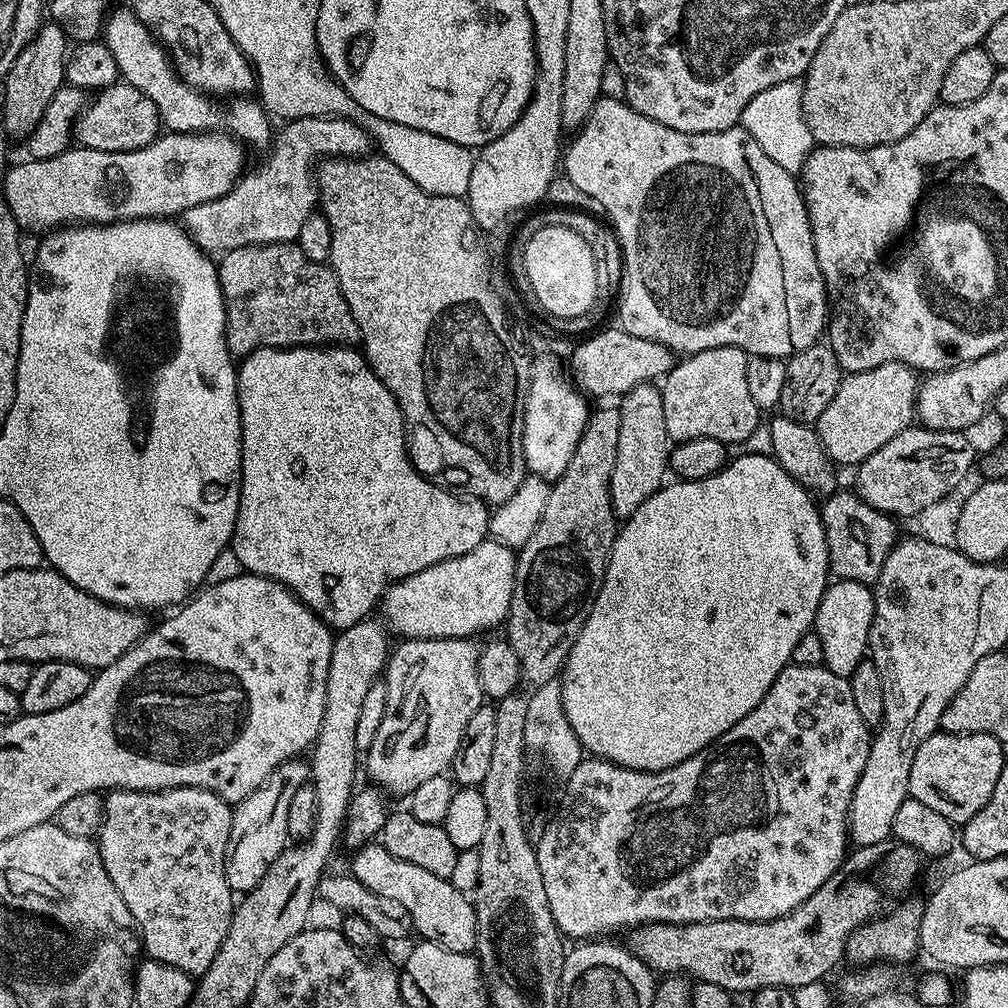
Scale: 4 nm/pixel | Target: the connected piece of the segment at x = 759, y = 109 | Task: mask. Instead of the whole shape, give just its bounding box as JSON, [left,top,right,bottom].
[739,80,814,174]

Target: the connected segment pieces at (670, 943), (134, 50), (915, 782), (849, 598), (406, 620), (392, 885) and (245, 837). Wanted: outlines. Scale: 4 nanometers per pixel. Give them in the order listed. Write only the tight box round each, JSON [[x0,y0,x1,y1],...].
[[630,838,922,994],[102,7,274,149],[908,731,1006,826],[814,579,874,678],[378,538,517,640],[350,842,476,953],[226,758,310,894]]

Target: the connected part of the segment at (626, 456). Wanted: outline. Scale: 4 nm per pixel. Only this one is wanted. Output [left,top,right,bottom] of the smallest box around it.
[610,383,670,518]

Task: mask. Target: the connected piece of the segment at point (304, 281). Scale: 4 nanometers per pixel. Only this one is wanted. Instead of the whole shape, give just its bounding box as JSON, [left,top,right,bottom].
[218,244,361,357]

